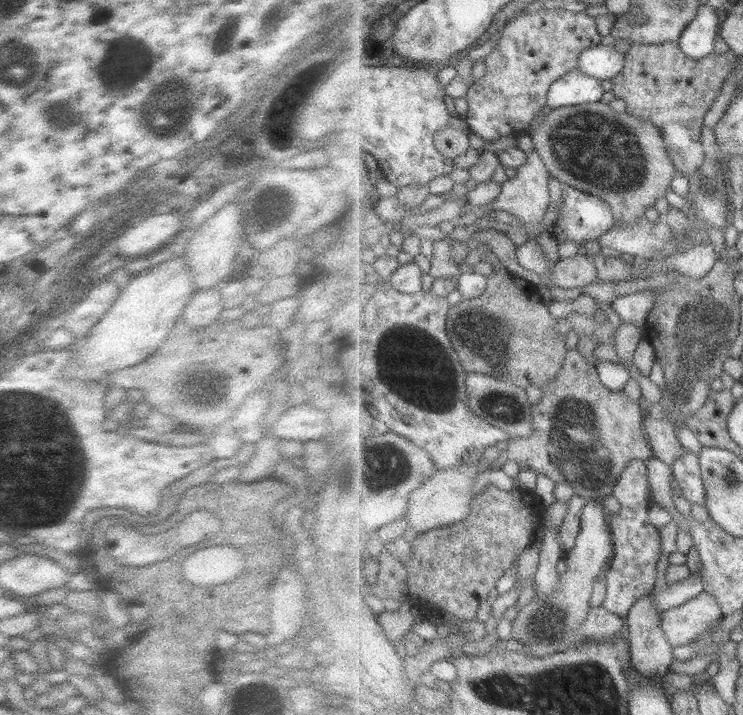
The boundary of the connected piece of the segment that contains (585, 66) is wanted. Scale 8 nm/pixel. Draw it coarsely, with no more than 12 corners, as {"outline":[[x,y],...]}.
{"outline":[[615,47],[586,49],[579,69],[598,80],[613,80],[627,54]]}

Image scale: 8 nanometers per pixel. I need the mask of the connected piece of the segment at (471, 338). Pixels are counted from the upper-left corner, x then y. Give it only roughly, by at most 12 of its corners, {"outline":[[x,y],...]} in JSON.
{"outline":[[498,262],[450,311],[465,370],[526,390],[567,359],[537,282]]}

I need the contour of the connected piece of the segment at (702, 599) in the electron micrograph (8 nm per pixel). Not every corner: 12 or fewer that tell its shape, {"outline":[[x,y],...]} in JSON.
{"outline":[[704,591],[662,614],[672,645],[696,643],[724,611]]}

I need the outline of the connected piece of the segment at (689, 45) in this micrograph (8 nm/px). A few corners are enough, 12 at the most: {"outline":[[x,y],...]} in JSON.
{"outline":[[703,5],[679,46],[688,57],[716,50],[720,14]]}

